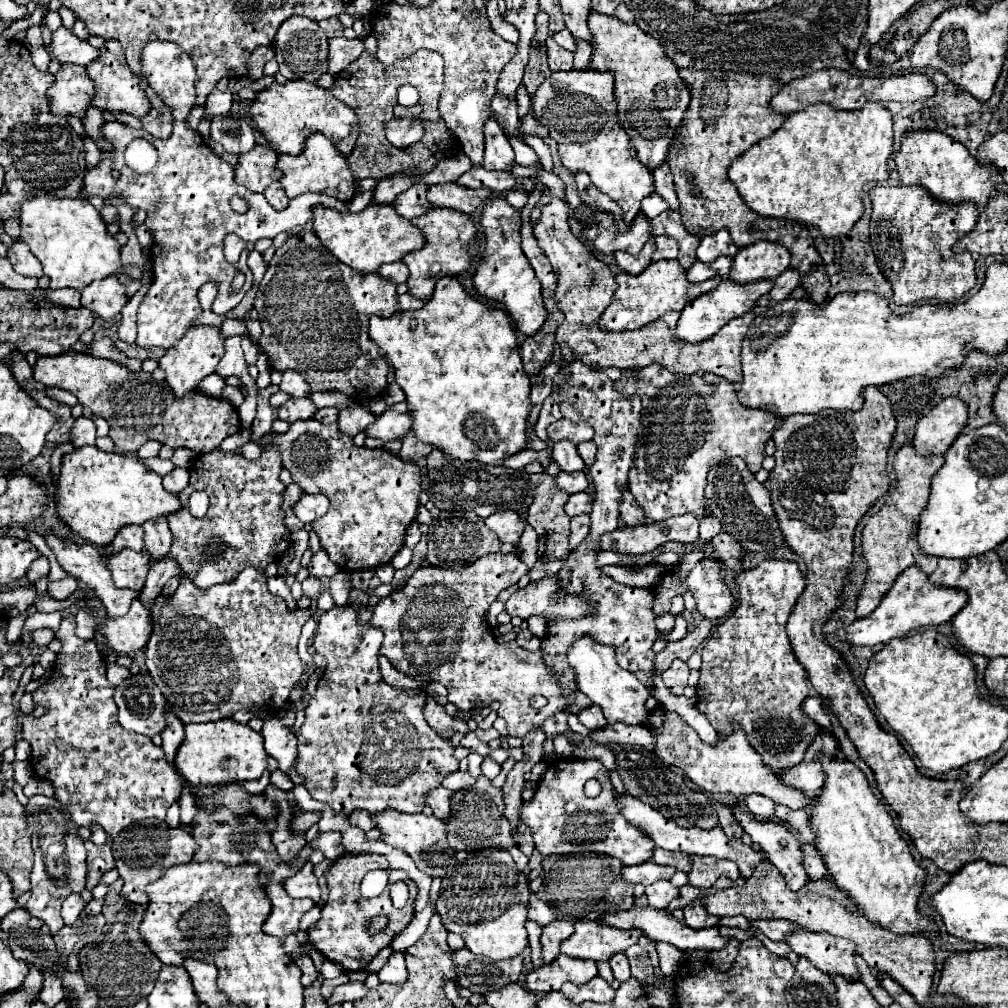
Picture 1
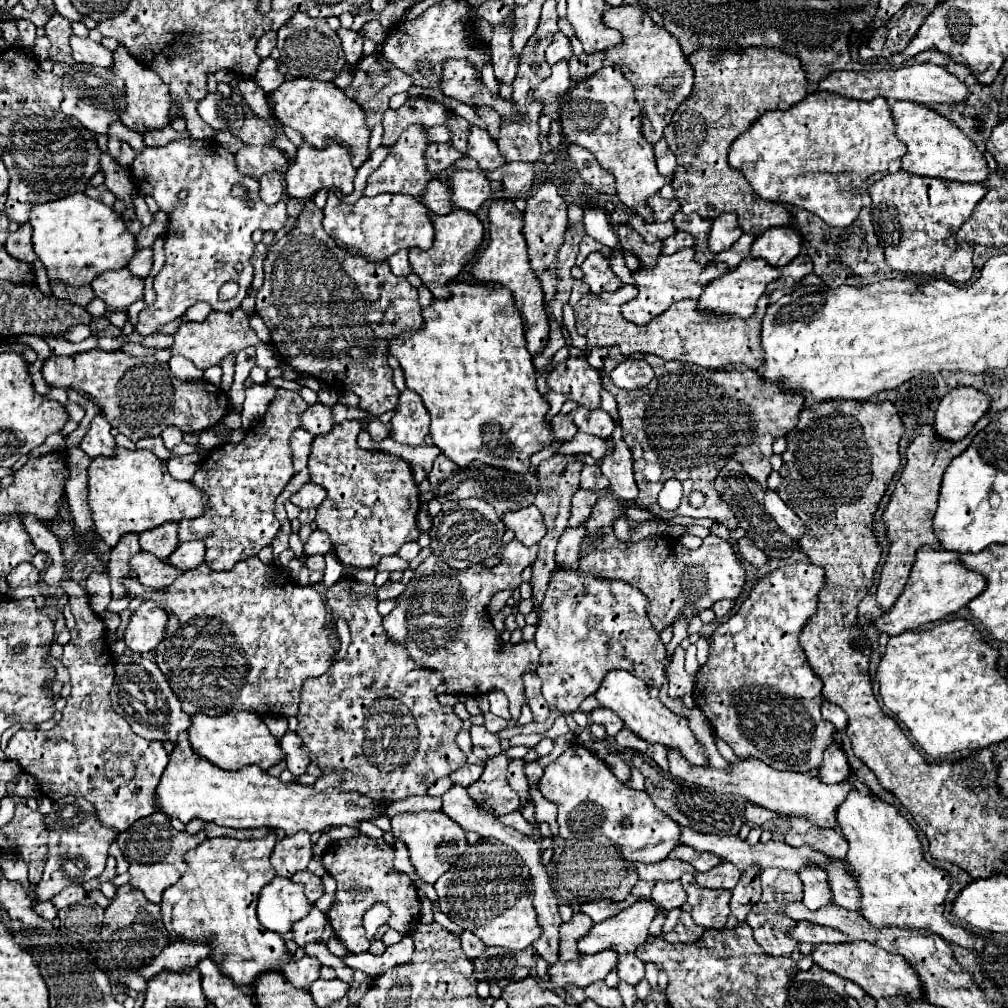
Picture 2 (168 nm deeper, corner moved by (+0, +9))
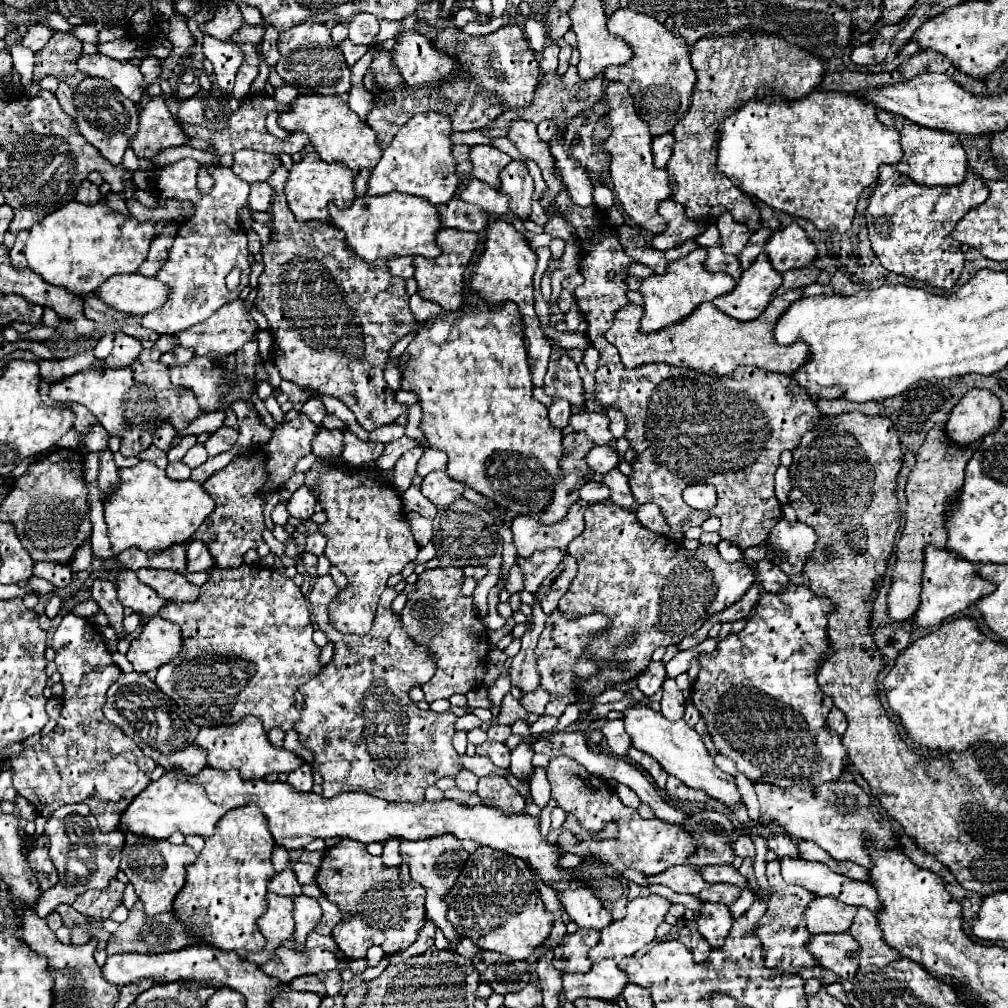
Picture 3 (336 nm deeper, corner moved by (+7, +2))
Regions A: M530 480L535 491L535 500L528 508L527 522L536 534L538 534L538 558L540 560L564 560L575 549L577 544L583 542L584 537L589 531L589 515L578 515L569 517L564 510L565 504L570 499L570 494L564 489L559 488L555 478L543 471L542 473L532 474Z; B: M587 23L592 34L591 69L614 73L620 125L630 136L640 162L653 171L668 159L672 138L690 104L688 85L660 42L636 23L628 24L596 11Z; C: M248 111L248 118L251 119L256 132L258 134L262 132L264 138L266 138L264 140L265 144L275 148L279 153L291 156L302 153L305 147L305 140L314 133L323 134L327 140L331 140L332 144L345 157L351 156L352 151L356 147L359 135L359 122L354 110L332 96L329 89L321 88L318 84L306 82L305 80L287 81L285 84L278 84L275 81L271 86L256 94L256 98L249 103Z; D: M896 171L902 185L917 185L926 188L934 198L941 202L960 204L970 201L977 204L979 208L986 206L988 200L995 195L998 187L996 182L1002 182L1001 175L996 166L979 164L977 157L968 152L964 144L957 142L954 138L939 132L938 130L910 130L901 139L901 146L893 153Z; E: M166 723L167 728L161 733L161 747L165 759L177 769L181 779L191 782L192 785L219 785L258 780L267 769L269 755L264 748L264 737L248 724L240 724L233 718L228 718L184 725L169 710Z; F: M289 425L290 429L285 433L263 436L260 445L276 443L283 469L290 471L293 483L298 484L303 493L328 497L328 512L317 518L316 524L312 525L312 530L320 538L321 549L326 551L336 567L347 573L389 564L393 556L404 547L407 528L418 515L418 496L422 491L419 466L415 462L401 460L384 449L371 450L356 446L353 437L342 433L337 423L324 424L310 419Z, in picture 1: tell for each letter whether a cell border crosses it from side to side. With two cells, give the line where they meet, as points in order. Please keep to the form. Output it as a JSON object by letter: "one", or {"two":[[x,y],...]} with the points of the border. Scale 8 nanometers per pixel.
{"A":{"two":[[571,517],[567,535],[567,546],[570,549]]},"B":"one","C":"one","D":"one","E":{"two":[[185,725],[183,727],[184,739],[175,753],[175,766]]},"F":"one"}

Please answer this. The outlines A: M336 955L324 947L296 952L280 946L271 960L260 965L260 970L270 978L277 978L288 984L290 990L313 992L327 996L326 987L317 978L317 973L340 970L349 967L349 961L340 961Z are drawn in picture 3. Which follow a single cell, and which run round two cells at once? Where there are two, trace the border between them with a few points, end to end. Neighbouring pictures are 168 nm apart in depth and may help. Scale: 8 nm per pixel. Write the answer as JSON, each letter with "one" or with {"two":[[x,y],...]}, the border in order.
{"A":{"two":[[315,975],[300,975],[295,977],[289,984]]}}

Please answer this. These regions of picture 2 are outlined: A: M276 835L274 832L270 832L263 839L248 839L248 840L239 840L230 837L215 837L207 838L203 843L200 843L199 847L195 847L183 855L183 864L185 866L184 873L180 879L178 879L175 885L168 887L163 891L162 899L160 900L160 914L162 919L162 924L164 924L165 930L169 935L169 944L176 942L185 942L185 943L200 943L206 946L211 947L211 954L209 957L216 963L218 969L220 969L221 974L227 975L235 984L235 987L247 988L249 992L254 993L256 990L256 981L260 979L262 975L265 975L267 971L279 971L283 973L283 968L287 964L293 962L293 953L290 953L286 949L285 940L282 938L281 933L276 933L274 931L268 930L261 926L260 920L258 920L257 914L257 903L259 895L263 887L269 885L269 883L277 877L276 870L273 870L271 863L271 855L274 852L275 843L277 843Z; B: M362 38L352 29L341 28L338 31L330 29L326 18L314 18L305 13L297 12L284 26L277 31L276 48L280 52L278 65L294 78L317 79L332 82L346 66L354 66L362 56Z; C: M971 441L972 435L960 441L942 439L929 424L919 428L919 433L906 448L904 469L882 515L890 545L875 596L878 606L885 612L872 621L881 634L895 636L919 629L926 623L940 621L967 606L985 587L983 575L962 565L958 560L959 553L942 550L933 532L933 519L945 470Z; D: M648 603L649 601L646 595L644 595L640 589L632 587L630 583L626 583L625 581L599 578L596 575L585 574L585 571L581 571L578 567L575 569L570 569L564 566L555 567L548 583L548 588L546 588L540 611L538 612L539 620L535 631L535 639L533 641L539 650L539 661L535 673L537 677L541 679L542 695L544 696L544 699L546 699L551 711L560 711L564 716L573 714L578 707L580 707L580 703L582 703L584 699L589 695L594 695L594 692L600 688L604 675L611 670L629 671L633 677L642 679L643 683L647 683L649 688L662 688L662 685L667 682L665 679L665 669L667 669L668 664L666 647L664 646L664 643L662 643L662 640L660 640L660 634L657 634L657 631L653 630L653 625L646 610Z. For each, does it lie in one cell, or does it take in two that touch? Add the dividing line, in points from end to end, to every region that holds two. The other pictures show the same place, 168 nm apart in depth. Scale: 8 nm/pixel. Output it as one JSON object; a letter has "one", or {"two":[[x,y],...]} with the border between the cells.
{"A":"one","B":{"two":[[337,32],[343,57],[348,65]]},"C":{"two":[[941,548],[933,549],[930,546],[923,545],[915,553],[905,585],[886,611]]},"D":"one"}

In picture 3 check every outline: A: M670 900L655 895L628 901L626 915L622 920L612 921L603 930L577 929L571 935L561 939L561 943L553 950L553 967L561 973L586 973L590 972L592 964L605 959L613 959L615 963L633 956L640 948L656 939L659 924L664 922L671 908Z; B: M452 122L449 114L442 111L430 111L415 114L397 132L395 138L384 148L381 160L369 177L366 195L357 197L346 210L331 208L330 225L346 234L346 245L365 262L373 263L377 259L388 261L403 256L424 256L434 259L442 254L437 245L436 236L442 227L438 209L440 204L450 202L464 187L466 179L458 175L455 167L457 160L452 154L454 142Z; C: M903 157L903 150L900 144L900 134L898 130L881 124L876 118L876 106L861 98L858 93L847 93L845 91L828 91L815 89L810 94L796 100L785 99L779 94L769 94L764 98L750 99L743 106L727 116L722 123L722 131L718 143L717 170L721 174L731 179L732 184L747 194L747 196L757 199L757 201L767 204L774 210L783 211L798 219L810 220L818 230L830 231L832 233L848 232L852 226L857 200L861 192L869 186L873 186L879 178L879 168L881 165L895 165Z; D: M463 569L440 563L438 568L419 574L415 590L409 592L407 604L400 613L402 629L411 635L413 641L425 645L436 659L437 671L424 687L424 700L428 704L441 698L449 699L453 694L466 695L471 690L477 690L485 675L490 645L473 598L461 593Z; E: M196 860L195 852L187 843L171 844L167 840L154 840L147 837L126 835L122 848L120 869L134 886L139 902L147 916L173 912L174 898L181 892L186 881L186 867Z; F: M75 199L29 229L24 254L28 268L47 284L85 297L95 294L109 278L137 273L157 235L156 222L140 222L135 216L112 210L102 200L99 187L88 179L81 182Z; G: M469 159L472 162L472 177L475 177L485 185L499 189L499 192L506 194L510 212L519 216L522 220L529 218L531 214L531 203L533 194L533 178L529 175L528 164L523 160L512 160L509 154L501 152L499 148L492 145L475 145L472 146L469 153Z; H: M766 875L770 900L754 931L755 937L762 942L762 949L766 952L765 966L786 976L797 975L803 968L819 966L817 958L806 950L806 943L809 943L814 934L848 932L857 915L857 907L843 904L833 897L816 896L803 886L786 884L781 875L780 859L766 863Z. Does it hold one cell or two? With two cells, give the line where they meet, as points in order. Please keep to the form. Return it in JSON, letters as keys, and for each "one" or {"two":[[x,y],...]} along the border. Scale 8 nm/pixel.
{"A":{"two":[[600,931],[597,942],[587,953],[587,957],[592,963]]},"B":{"two":[[366,195],[401,191],[423,197],[437,206]]},"C":"one","D":"one","E":"one","F":{"two":[[76,199],[90,204],[102,200]]},"G":{"two":[[511,159],[499,173],[500,185],[498,188]]},"H":{"two":[[816,896],[804,910],[806,927],[812,934]]}}

